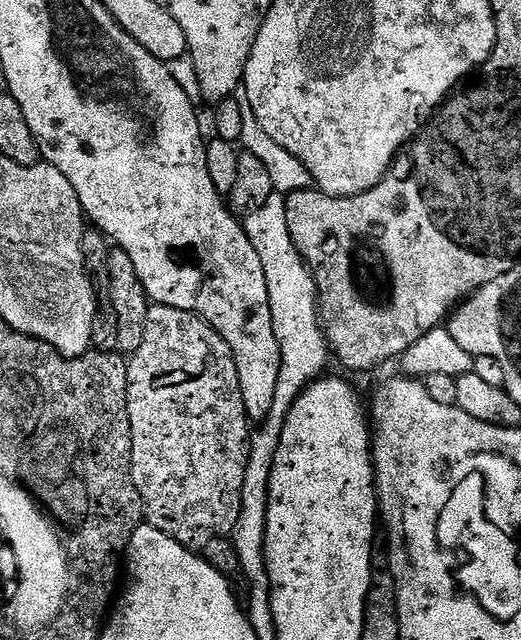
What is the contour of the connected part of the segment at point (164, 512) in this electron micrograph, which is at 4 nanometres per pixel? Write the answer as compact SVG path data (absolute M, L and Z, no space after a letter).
M158 305L148 306L143 340L135 354L130 356L127 365L127 412L131 426L131 480L143 499L150 526L161 529L161 533L173 537L188 549L202 549L209 541L230 536L235 530L243 504L243 486L249 454L249 420L241 397L241 385L237 381L237 365L227 342L202 317L194 315L192 311Z

